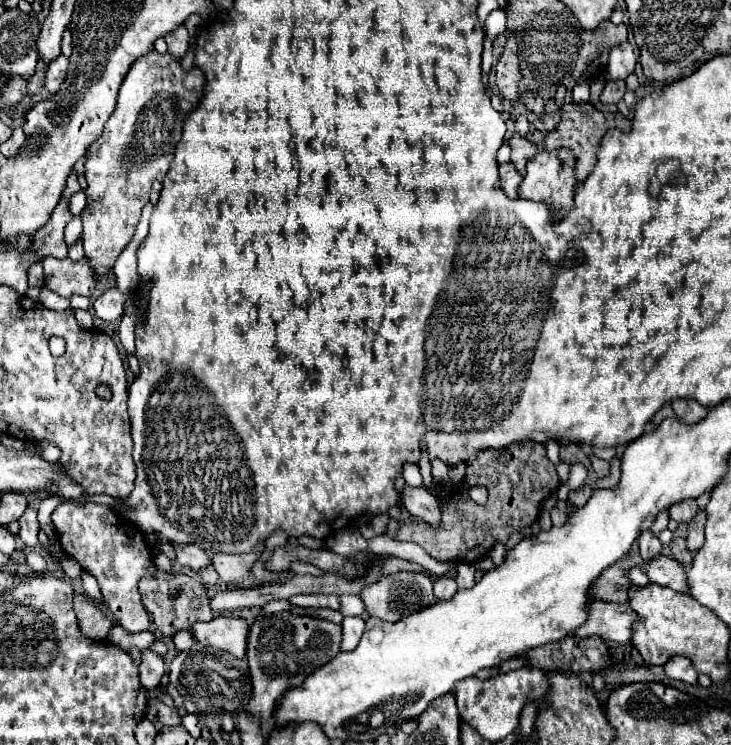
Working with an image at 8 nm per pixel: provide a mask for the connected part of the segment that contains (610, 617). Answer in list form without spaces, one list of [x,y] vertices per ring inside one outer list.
[[[593,601],[589,607],[589,619],[581,629],[577,629],[577,637],[601,637],[605,641],[629,643],[633,633],[633,623],[637,621],[637,613],[629,605],[617,605],[609,601]]]

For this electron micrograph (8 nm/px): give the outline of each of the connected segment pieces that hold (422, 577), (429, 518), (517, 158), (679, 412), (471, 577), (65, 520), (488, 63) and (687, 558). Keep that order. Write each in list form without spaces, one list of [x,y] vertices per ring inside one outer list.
[[[405,571],[395,573],[395,575],[387,575],[381,581],[365,587],[359,597],[365,603],[365,611],[373,617],[383,619],[383,621],[399,621],[401,617],[415,613],[415,611],[421,611],[427,605],[435,603],[431,577],[425,573],[405,573]]]
[[[405,487],[401,505],[415,515],[417,519],[423,519],[431,527],[441,525],[441,501],[437,495],[429,493],[423,487]]]
[[[513,135],[509,139],[509,145],[511,145],[511,161],[515,163],[517,171],[521,175],[525,175],[525,165],[527,165],[527,159],[533,157],[539,149],[535,147],[535,143],[531,143],[527,137],[521,137],[521,135]]]
[[[681,399],[681,401],[673,401],[671,403],[677,419],[681,423],[687,423],[687,425],[693,425],[693,423],[699,423],[707,417],[707,409],[703,405],[697,405],[695,401],[687,401],[687,399]]]
[[[459,563],[457,565],[457,577],[455,577],[459,589],[467,589],[475,583],[475,567],[471,563]]]
[[[65,501],[53,511],[51,519],[63,551],[75,557],[77,563],[99,581],[101,595],[117,623],[127,633],[147,631],[151,627],[151,621],[149,613],[141,603],[137,583],[143,577],[153,579],[157,567],[153,563],[153,555],[145,543],[143,533],[131,521],[125,521],[119,513],[115,513],[111,507],[97,503],[77,505]]]
[[[485,38],[481,63],[483,72],[489,72],[493,64],[492,43],[491,39]]]
[[[677,537],[677,539],[671,541],[671,553],[673,553],[673,557],[675,557],[677,561],[681,561],[685,567],[689,567],[691,561],[693,561],[693,553],[687,549],[685,537]]]

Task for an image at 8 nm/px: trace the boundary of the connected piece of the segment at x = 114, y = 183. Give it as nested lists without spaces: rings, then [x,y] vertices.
[[[155,49],[139,57],[125,75],[117,97],[117,107],[105,123],[101,137],[89,147],[85,163],[85,177],[89,185],[85,189],[87,205],[83,209],[83,249],[85,259],[95,271],[95,277],[105,277],[113,269],[119,253],[133,239],[141,209],[149,203],[149,189],[153,181],[163,181],[163,177],[167,175],[173,161],[175,145],[181,139],[183,121],[201,103],[205,83],[205,73],[199,67],[191,67],[189,71],[185,71],[181,61],[171,53],[159,53]]]

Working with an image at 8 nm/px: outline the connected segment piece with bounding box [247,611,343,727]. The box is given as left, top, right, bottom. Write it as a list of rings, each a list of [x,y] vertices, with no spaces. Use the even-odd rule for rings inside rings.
[[[279,611],[259,615],[251,625],[249,635],[249,669],[253,683],[253,701],[249,701],[249,711],[261,721],[263,727],[271,725],[273,709],[281,693],[291,689],[293,685],[301,685],[311,669],[325,665],[341,651],[341,625],[335,625],[327,619],[313,615],[297,615],[293,611]]]

